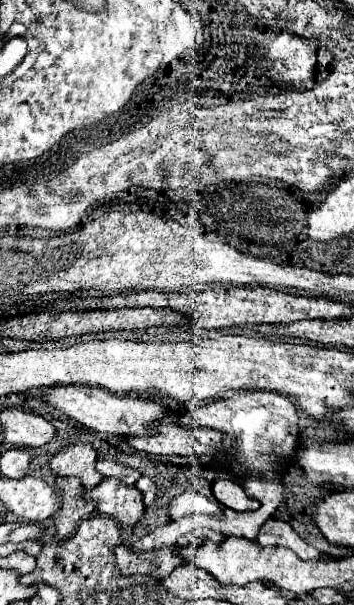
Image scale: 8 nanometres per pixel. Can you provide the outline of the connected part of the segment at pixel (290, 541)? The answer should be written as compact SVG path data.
M269 517L263 527L259 529L257 533L257 539L255 539L261 547L267 547L267 545L275 545L275 547L287 547L291 551L295 551L301 559L327 559L325 553L319 553L315 547L311 547L309 543L305 543L293 529L289 523L285 521L279 521L279 519L273 519Z

